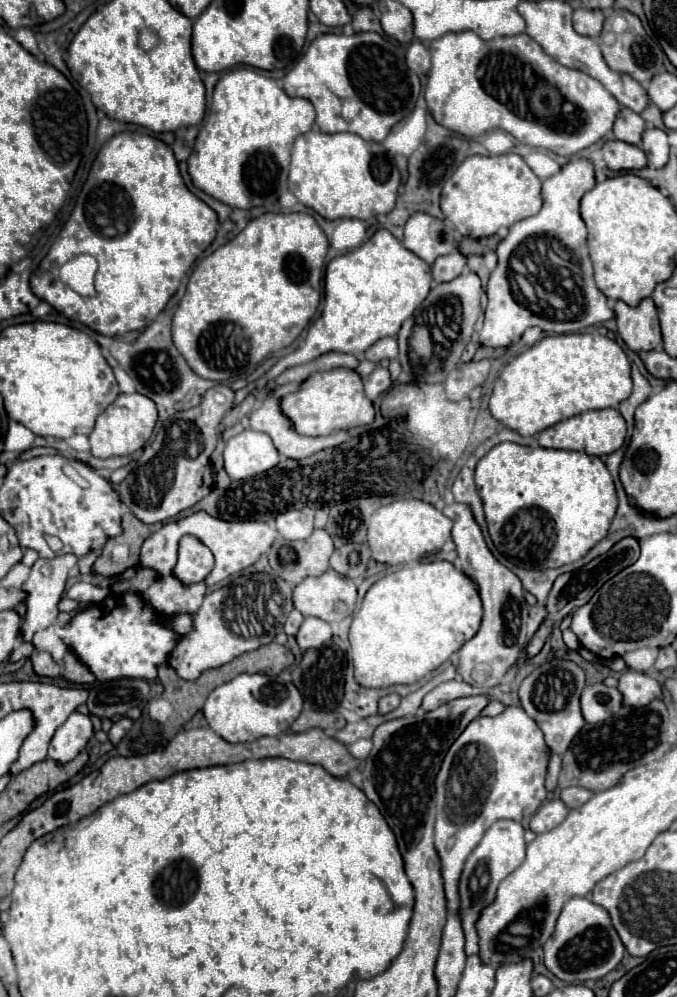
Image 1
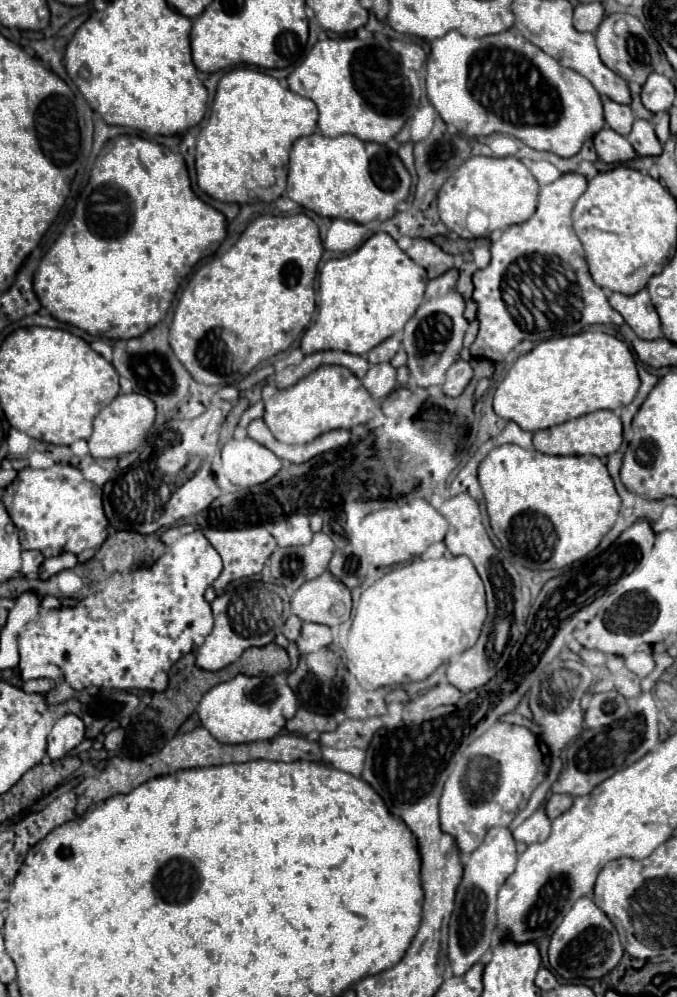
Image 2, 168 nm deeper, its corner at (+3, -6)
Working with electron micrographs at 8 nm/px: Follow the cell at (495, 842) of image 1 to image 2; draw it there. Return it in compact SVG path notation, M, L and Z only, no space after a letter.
M508 827L488 829L480 847L464 859L464 877L456 891L456 907L450 917L448 959L454 975L464 975L494 943L496 925L496 893L516 867L516 841Z

